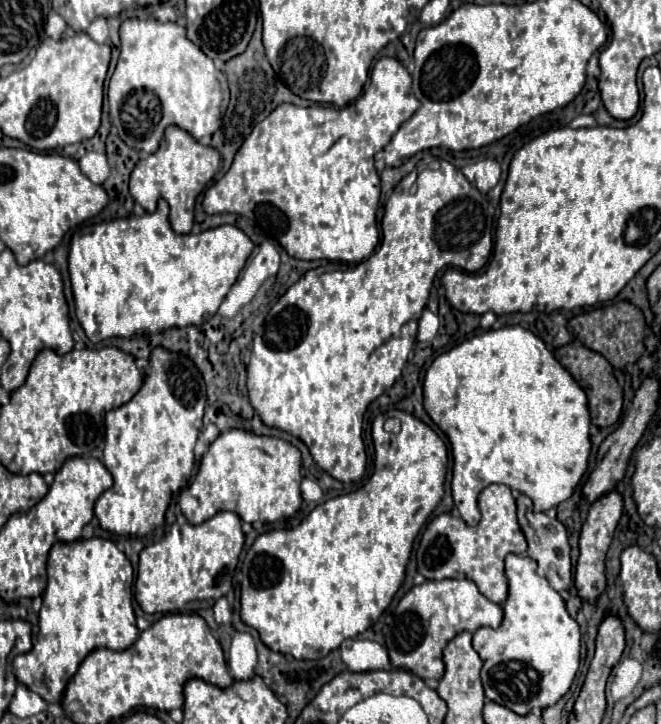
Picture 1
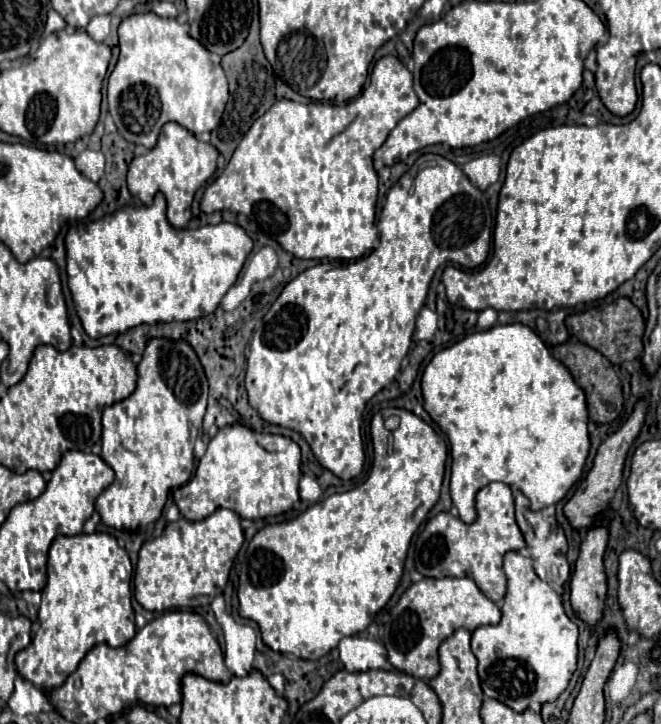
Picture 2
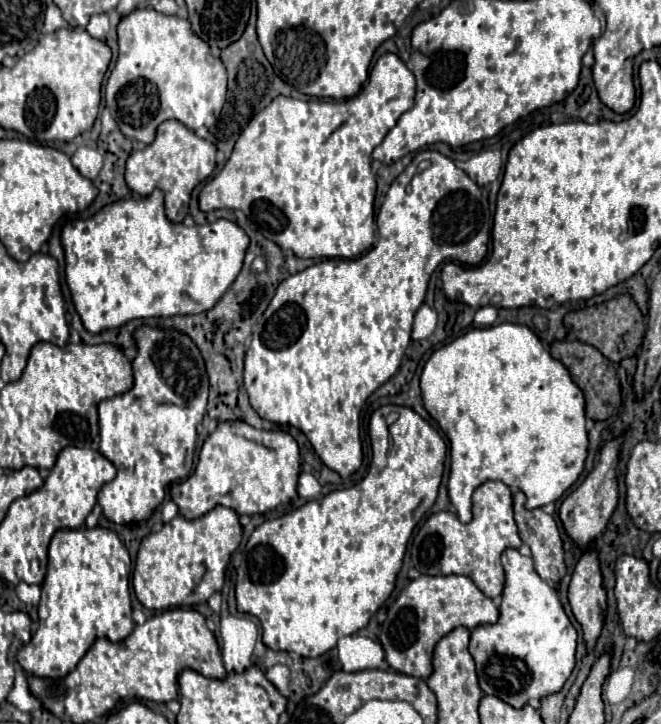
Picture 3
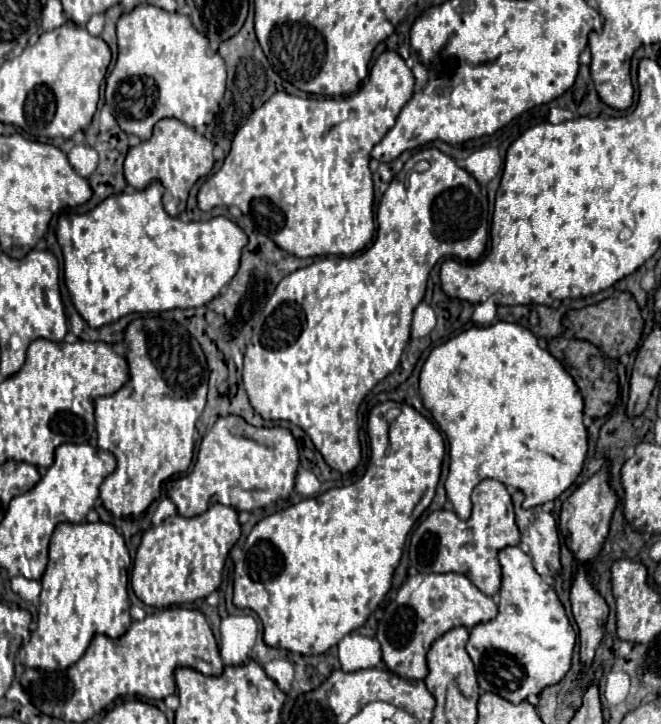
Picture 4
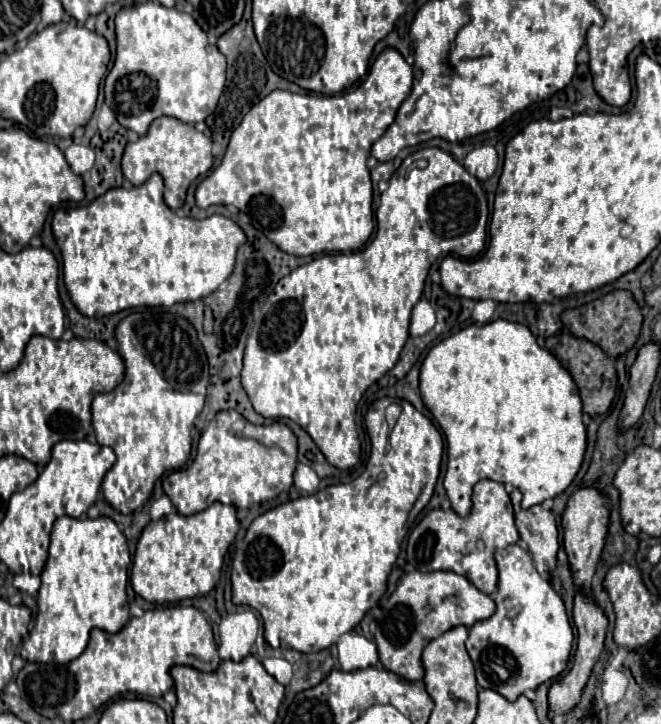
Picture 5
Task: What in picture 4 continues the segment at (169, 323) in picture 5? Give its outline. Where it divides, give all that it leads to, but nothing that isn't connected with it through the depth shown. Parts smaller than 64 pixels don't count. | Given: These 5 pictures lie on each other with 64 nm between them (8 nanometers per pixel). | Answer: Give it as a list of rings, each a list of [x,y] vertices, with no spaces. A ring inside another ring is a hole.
[[[142,314],[134,318],[126,330],[128,370],[130,380],[114,394],[96,398],[96,432],[98,446],[116,456],[116,470],[102,482],[100,498],[106,510],[116,518],[138,518],[158,496],[166,478],[186,472],[194,456],[194,432],[208,392],[208,366],[198,340],[176,320],[166,320],[162,314]]]

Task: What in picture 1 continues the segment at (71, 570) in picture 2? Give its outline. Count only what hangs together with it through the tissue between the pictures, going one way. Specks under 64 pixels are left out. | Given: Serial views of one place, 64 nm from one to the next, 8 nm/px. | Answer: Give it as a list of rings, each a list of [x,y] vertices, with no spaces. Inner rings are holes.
[[[88,538],[56,542],[48,556],[48,586],[42,594],[36,646],[14,658],[16,678],[44,700],[58,704],[68,680],[92,650],[130,648],[138,638],[132,610],[133,584],[132,564],[112,540]]]

